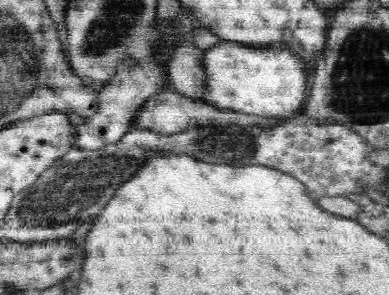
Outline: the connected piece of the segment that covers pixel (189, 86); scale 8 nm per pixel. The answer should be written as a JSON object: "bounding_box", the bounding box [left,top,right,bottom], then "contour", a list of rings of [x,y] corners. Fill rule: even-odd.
{"bounding_box":[167,41,206,103],"contour":[[[180,41],[167,64],[169,88],[181,93],[182,96],[190,96],[204,103],[204,98],[202,98],[206,81],[204,56],[205,51],[196,48],[192,41]]]}

